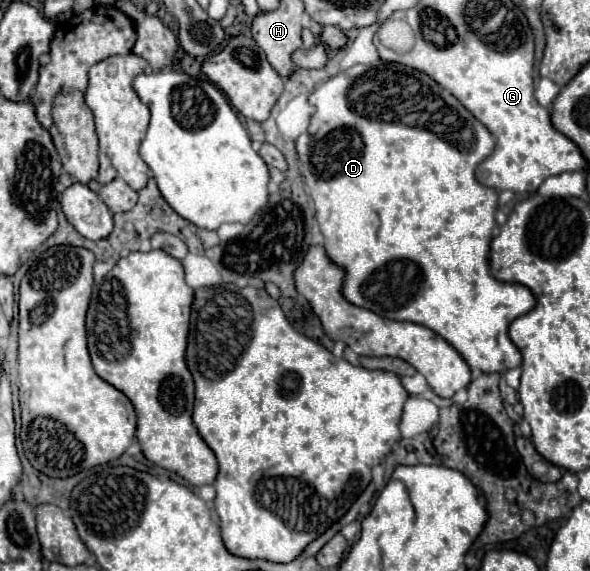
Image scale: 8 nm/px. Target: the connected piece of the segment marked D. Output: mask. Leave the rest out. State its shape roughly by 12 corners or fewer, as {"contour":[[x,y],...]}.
{"contour":[[400,63],[310,93],[342,295],[472,369],[536,299],[490,277],[492,133]]}

